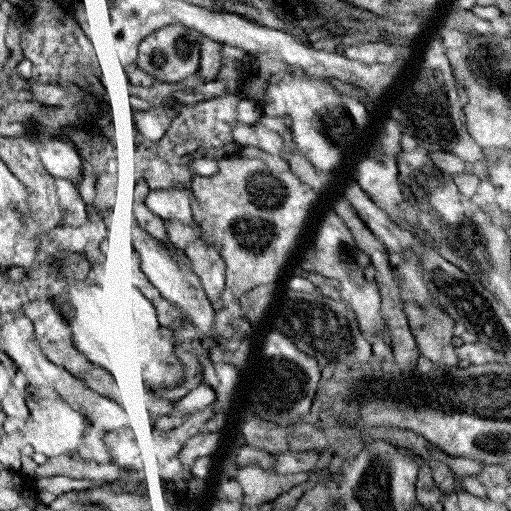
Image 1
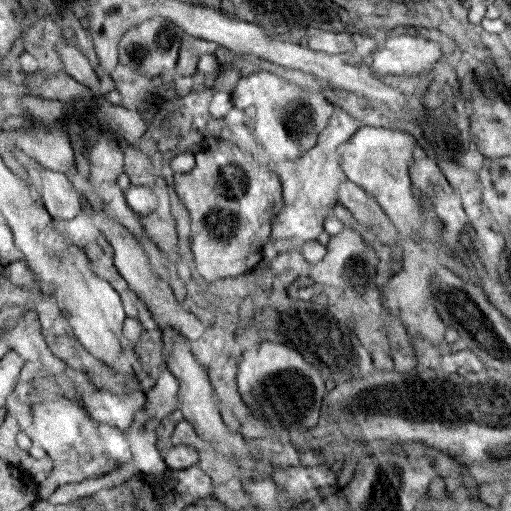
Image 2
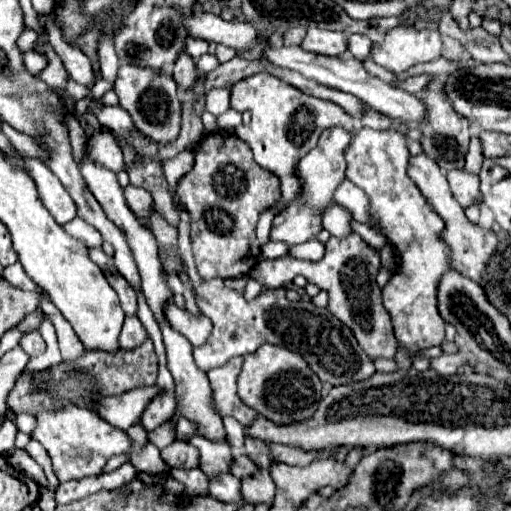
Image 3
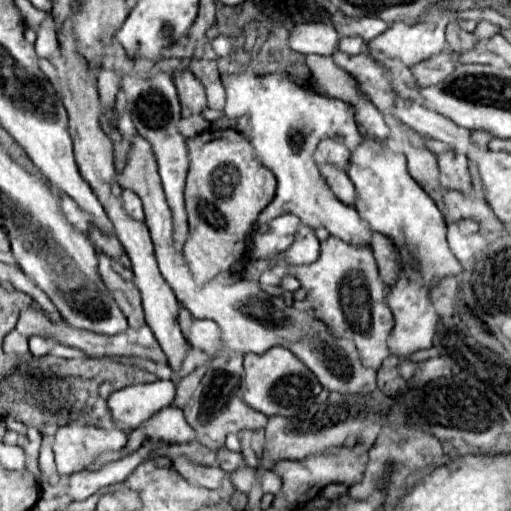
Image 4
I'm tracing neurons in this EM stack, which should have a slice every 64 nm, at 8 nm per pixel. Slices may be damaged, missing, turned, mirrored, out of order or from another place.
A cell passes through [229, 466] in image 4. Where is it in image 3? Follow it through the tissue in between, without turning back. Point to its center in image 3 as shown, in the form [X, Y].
[242, 468]

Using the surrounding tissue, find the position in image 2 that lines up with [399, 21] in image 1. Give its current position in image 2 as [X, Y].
[360, 12]

